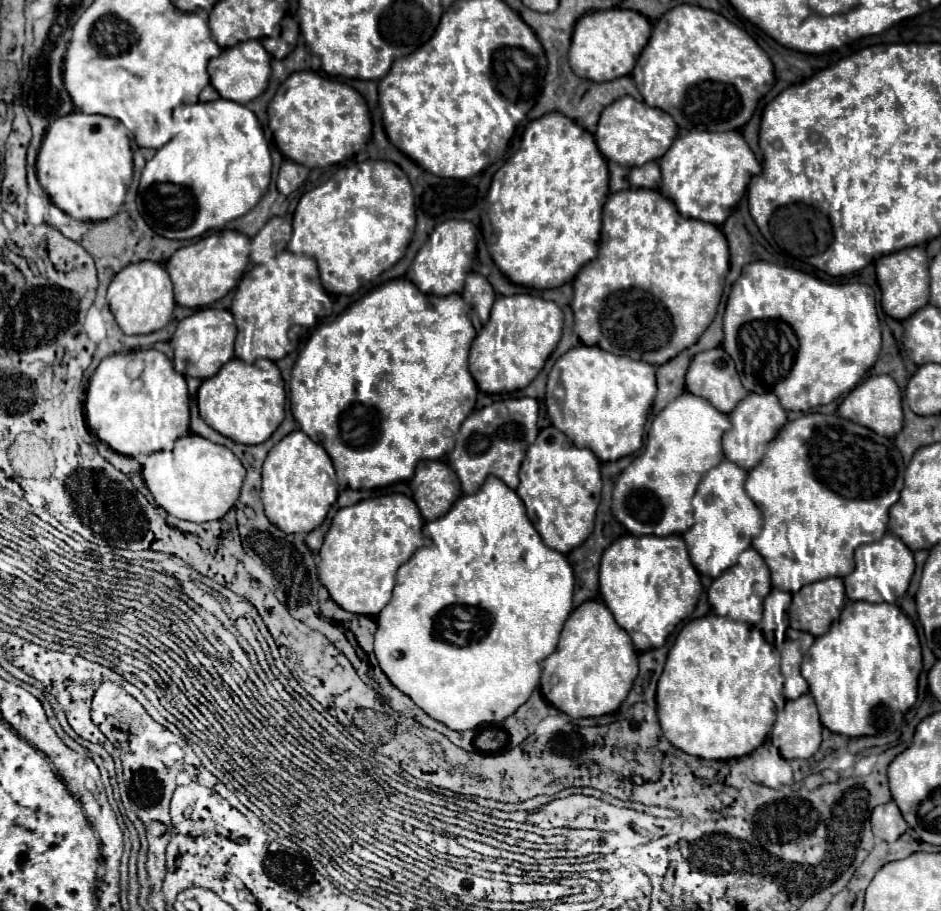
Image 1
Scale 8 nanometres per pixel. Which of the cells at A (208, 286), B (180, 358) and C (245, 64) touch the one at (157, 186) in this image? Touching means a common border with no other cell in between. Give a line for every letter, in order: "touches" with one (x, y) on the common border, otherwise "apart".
A: touches (211, 231)
B: apart
C: touches (232, 100)

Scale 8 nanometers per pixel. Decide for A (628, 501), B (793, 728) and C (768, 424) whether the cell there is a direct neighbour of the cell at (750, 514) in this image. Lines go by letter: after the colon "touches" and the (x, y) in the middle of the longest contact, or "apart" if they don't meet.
A: touches (692, 497)
B: apart
C: touches (736, 464)

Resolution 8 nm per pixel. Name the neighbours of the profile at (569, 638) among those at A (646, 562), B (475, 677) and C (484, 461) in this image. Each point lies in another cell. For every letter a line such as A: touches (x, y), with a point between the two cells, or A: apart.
A: touches (618, 624)
B: touches (555, 647)
C: apart

